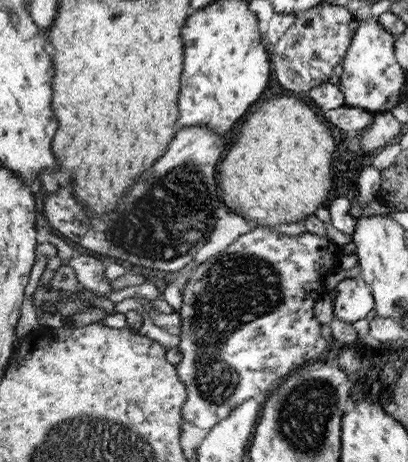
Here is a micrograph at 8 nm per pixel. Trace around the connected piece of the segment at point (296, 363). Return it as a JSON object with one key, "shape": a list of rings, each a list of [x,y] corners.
{"shape":[[[258,226],[191,272],[182,289],[181,309],[175,316],[179,322],[176,348],[181,354],[181,362],[175,366],[188,390],[181,412],[187,423],[206,431],[213,429],[250,398],[264,402],[275,388],[275,382],[302,368],[325,350],[327,340],[321,334],[313,306],[327,293],[325,279],[340,268],[344,255],[342,247],[327,235],[306,231],[288,236],[274,228]]]}

